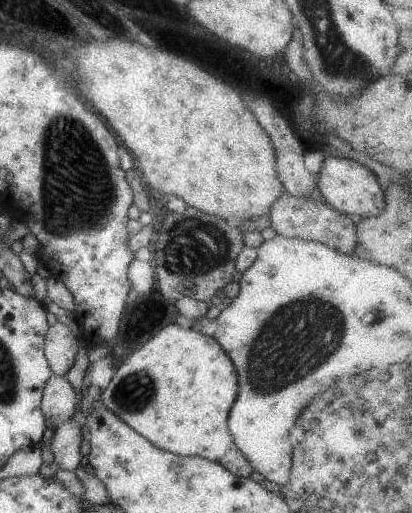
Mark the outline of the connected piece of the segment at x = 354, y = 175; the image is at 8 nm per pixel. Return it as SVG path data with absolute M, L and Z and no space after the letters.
M328 155L318 175L317 189L328 205L355 219L374 217L386 209L384 186L372 170L355 160L338 159L334 155Z

